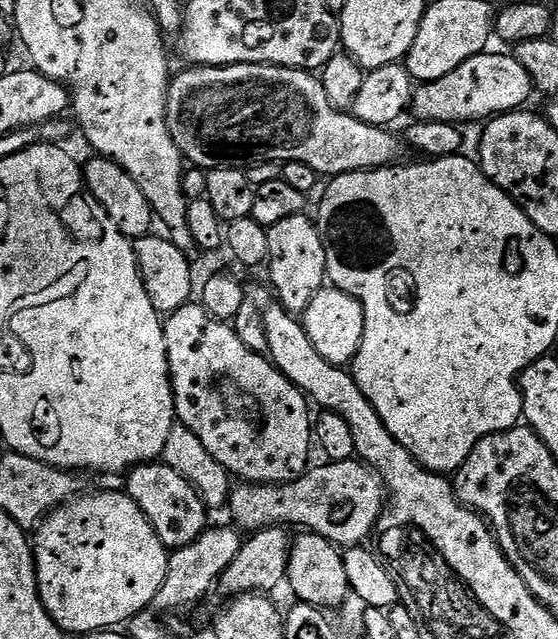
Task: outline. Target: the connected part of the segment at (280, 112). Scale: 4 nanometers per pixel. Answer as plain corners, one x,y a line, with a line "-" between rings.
237,63
227,67
203,67
190,65
173,76
170,81
170,92
166,102
166,120
168,129
176,141
176,145
182,150
183,156
190,159
195,168
209,169
211,167
241,167
249,169
257,163
291,163
300,161
304,165
312,165
319,177
333,177
335,175
347,175
353,171
373,171
375,167
389,167
395,162
398,155
398,139
393,130
384,127
373,127
367,123
361,123
353,113
338,110
332,101
328,99
325,87
317,74
302,71
298,67
277,67
271,63

